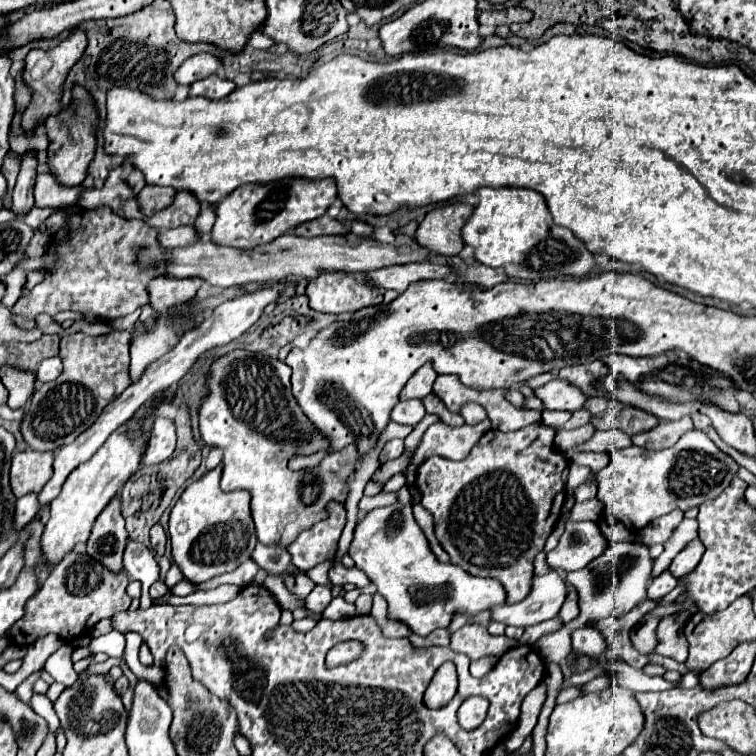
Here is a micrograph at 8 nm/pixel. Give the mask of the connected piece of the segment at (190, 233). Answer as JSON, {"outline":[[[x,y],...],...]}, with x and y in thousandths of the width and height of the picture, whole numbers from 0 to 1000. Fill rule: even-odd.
{"outline":[[[237,299],[237,302],[226,302],[226,304],[210,304],[210,323],[213,328],[237,328],[245,323],[255,323],[258,317],[263,317],[263,312],[258,310],[255,299]]]}

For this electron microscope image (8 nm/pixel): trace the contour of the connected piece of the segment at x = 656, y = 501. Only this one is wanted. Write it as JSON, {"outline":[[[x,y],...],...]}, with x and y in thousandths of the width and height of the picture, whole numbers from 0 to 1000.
{"outline":[[[914,569],[906,571],[893,590],[882,593],[882,595],[856,595],[856,593],[824,593],[808,601],[808,611],[790,624],[790,640],[792,640],[792,651],[790,659],[800,667],[800,677],[811,685],[811,690],[824,693],[829,701],[848,701],[853,698],[861,688],[877,683],[880,677],[888,677],[893,672],[898,675],[911,675],[917,669],[925,669],[930,661],[940,661],[948,659],[972,632],[978,616],[975,611],[962,603],[959,598],[954,598],[935,574],[925,571],[925,569]]]}

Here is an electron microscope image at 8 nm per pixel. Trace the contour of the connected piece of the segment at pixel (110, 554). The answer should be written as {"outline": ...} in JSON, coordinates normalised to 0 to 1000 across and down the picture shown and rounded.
{"outline":[[[152,656],[147,669],[142,669],[131,680],[120,701],[120,709],[115,714],[115,733],[123,741],[134,743],[149,759],[157,759],[165,754],[163,730],[171,714],[168,701],[165,701],[165,688],[157,677],[157,669],[160,669],[160,661],[157,656]]]}

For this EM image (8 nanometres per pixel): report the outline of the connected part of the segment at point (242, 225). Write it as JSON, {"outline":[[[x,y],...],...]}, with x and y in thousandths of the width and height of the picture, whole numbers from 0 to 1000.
{"outline":[[[372,238],[372,243],[324,243],[306,254],[284,272],[284,296],[279,317],[290,325],[306,325],[313,331],[335,331],[345,323],[356,323],[396,296],[411,294],[433,280],[443,267],[440,238]]]}

